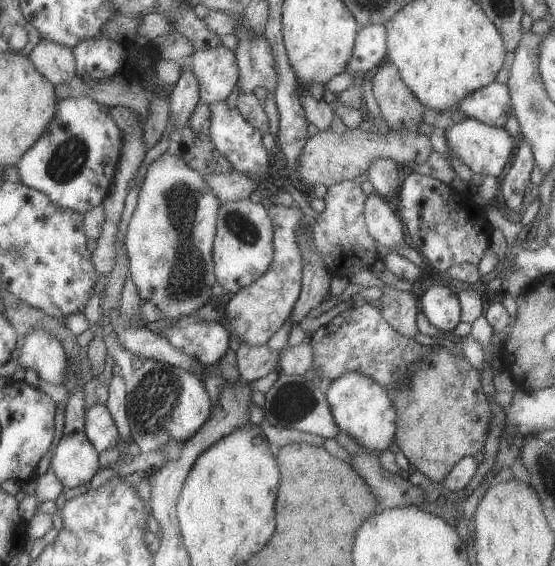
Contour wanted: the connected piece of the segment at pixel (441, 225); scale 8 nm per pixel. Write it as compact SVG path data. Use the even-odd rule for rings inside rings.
M413 171L404 179L399 201L395 204L404 222L405 232L412 248L425 256L430 266L445 274L448 268L461 263L478 266L485 250L490 248L493 227L484 208L476 205L472 197L459 193L449 184Z

